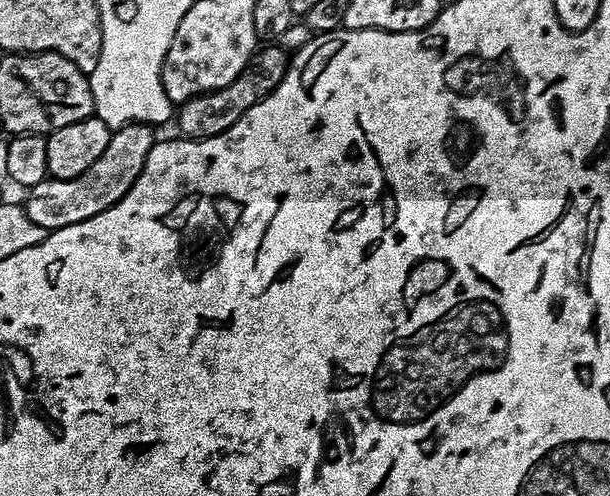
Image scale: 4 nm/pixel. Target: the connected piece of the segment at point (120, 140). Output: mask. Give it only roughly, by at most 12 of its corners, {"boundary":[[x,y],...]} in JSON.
{"boundary":[[118,127],[79,177],[28,188],[46,233],[87,221],[135,185],[155,136]]}

